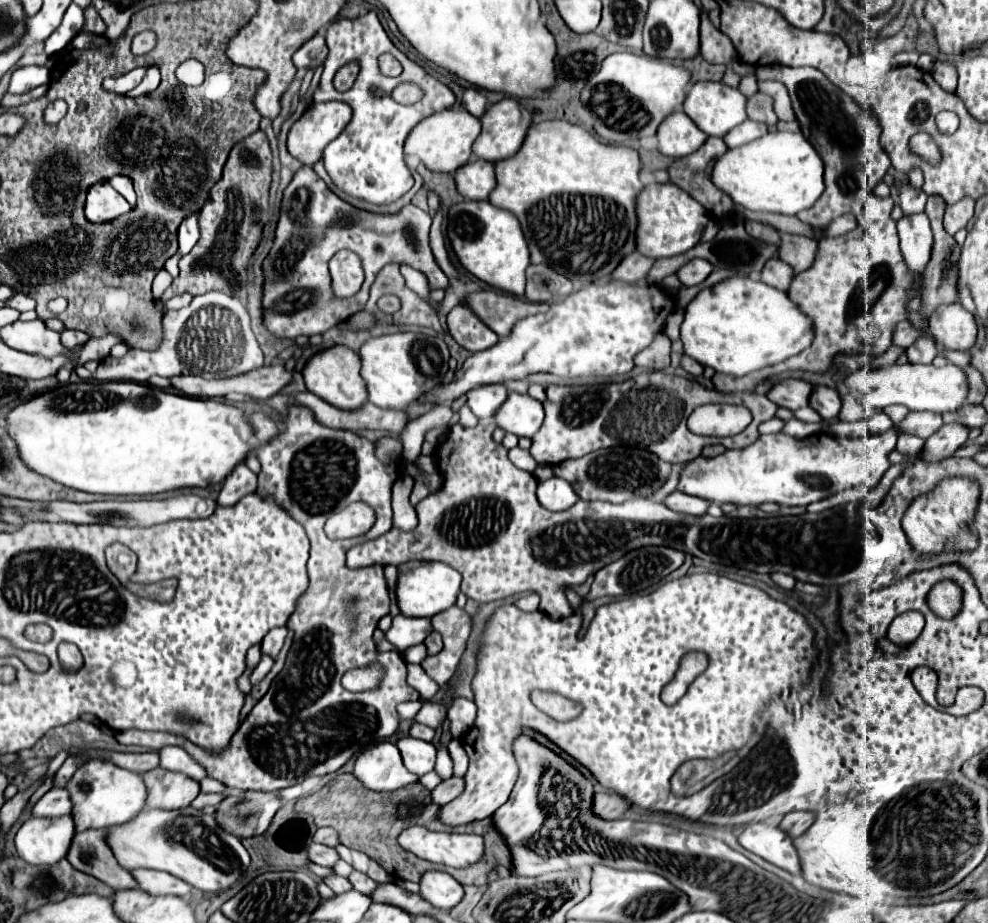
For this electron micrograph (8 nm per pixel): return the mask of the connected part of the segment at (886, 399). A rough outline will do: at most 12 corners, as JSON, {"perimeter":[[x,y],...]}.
{"perimeter":[[948,363],[860,369],[848,389],[874,409],[948,413],[968,377]]}

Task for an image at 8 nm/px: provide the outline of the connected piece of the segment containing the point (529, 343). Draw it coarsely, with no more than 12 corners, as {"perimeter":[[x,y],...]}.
{"perimeter":[[590,283],[472,353],[444,403],[532,373],[634,369],[674,311],[658,285]]}

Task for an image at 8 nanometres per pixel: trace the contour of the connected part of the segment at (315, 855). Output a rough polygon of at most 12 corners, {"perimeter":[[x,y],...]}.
{"perimeter":[[320,843],[308,847],[312,863],[334,867],[340,859],[338,851]]}

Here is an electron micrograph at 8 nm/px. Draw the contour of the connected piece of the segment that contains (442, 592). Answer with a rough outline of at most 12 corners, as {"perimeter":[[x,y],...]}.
{"perimeter":[[448,563],[398,565],[398,607],[432,617],[456,603],[462,575]]}

